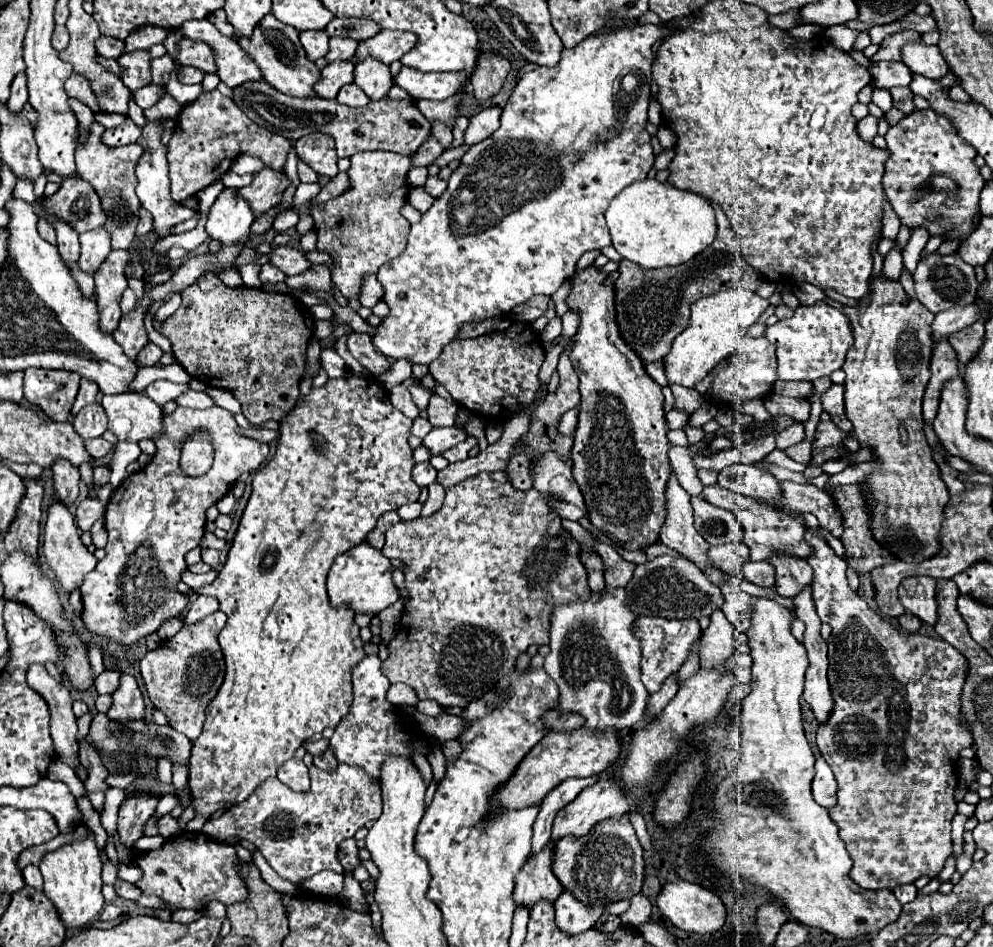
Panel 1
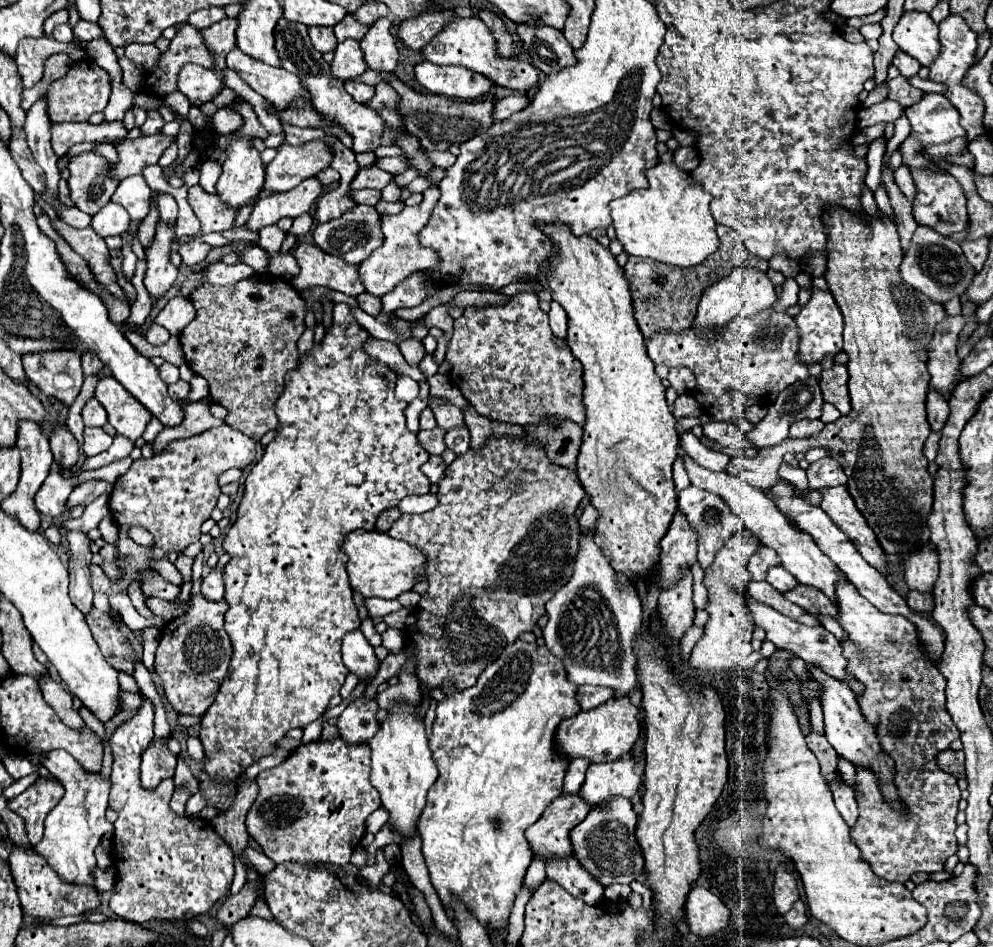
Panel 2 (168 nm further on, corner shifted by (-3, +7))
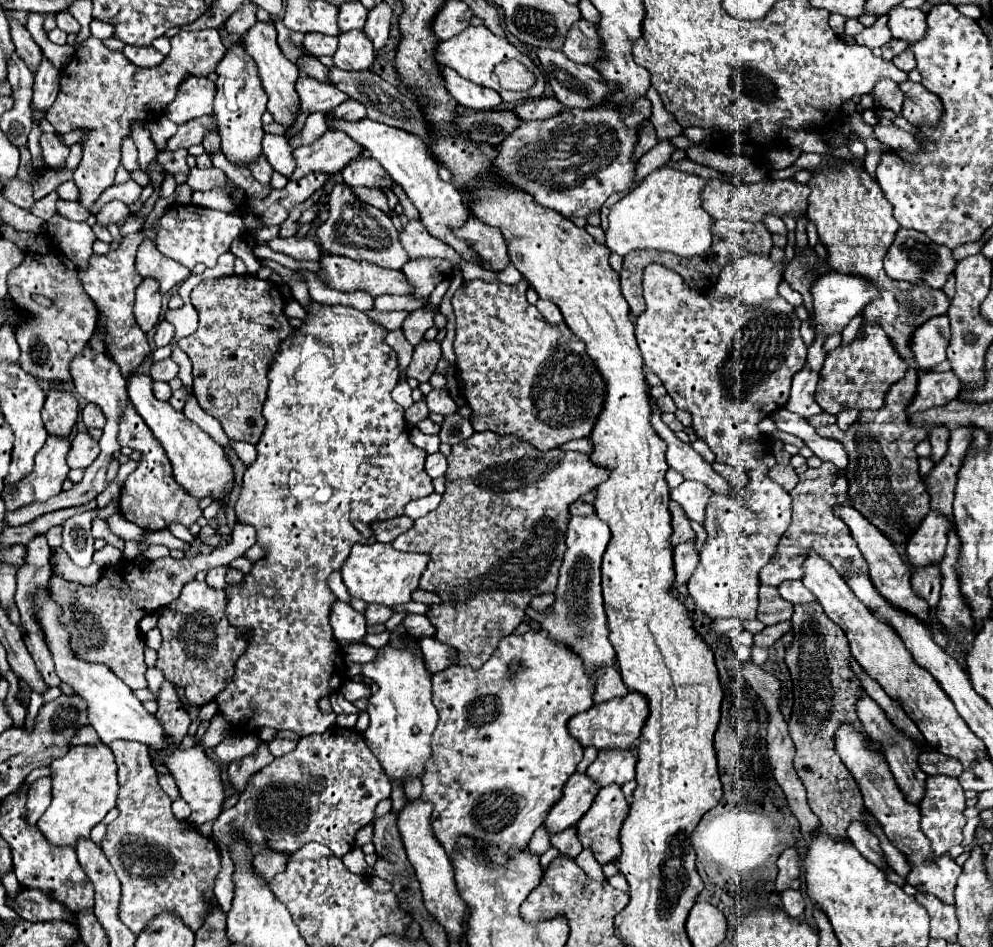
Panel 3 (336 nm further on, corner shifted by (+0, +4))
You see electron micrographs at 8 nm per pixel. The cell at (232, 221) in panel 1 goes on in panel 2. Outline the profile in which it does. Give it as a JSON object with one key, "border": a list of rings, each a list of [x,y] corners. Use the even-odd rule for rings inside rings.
{"border":[[[249,138],[231,140],[227,160],[223,162],[223,174],[217,180],[217,196],[221,202],[239,212],[259,198],[263,180],[265,166],[261,164],[259,152],[249,144]]]}

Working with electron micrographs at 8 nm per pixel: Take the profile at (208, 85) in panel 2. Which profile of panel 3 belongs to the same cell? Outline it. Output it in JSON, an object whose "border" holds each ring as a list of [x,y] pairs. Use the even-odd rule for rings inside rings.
{"border":[[[188,77],[186,83],[178,87],[176,99],[166,107],[166,117],[176,125],[182,125],[190,119],[212,115],[216,87],[206,77]]]}

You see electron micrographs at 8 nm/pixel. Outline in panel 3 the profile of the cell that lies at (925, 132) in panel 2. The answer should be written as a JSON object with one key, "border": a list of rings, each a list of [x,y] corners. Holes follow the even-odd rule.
{"border":[[[910,79],[906,83],[898,83],[898,87],[904,93],[902,117],[906,121],[910,121],[912,125],[938,123],[938,119],[942,115],[942,103],[934,93],[926,91],[926,87],[922,87],[922,83],[914,83]]]}

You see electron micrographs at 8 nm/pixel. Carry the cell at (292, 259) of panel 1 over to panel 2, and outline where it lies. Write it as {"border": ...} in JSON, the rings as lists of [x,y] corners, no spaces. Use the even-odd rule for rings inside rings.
{"border":[[[297,240],[289,254],[297,260],[300,268],[299,276],[290,282],[296,290],[302,291],[309,286],[327,286],[347,296],[365,292],[357,276],[357,266],[351,266],[337,256],[325,254],[315,244]]]}

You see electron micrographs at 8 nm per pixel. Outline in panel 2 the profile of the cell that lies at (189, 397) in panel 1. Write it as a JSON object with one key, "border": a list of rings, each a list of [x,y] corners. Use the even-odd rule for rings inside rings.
{"border":[[[179,380],[177,384],[171,384],[171,386],[169,386],[169,396],[171,396],[173,400],[181,402],[185,396],[189,396],[189,384],[183,382],[183,380]]]}

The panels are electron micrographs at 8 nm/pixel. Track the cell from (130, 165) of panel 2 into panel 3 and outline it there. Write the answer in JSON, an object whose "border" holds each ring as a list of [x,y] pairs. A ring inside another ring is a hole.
{"border":[[[214,115],[202,117],[202,119],[192,119],[188,123],[182,123],[176,131],[176,135],[168,141],[168,149],[188,149],[192,145],[200,145],[206,137],[206,133],[218,133],[218,125],[214,123]]]}

